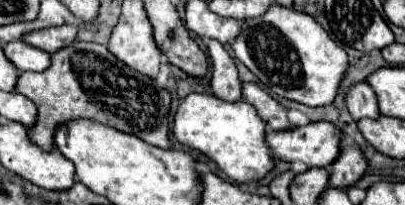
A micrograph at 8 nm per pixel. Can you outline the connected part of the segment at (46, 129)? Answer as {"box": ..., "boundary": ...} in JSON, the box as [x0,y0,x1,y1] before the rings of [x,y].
{"box":[16,41,172,151],"boundary":[[[74,41],[52,55],[48,71],[22,73],[16,91],[26,95],[38,107],[40,117],[36,121],[36,129],[28,131],[32,141],[44,151],[54,149],[56,129],[72,119],[92,119],[122,133],[136,135],[154,147],[172,149],[170,91],[166,87],[158,87],[154,79],[126,67],[106,49],[106,45]]]}

